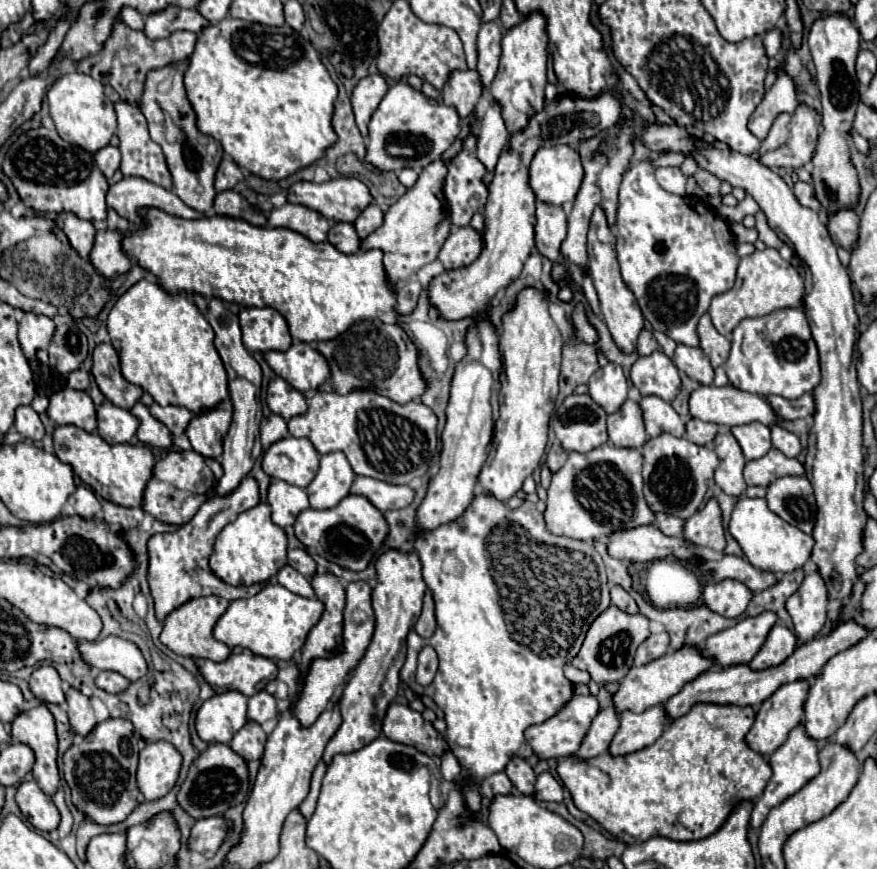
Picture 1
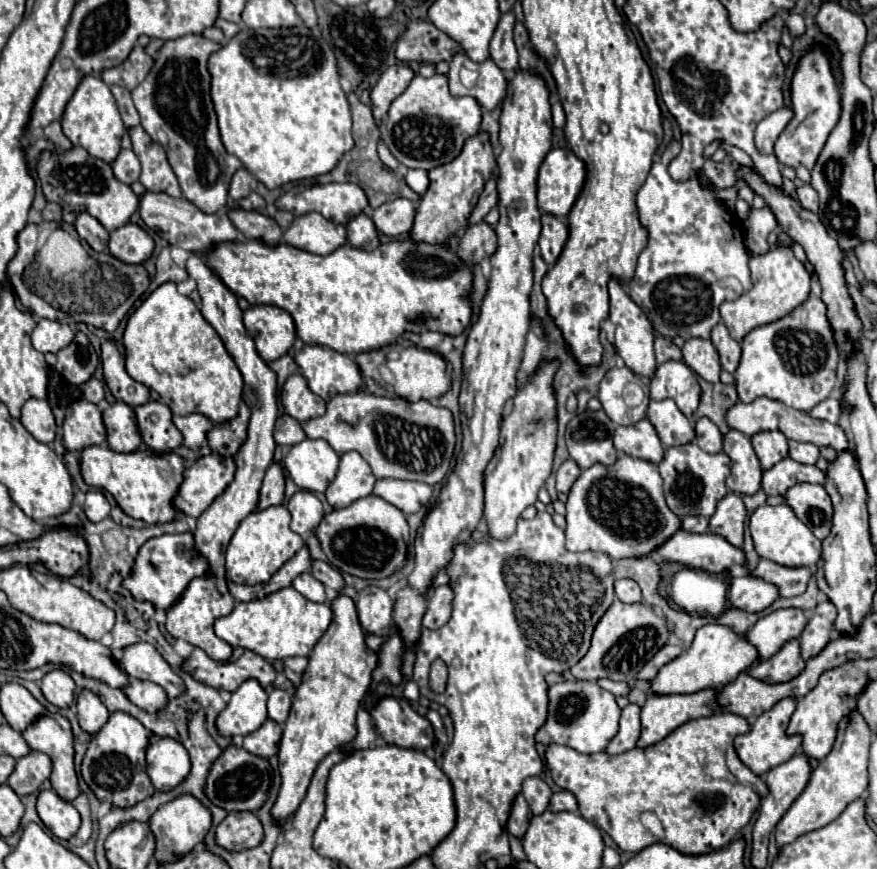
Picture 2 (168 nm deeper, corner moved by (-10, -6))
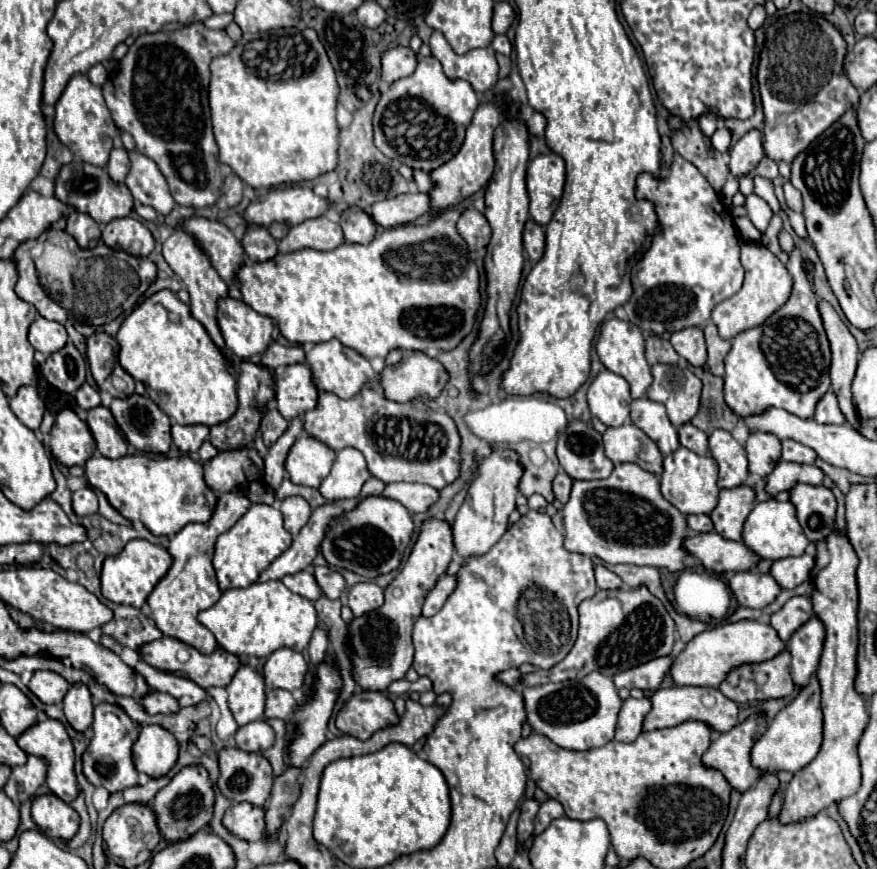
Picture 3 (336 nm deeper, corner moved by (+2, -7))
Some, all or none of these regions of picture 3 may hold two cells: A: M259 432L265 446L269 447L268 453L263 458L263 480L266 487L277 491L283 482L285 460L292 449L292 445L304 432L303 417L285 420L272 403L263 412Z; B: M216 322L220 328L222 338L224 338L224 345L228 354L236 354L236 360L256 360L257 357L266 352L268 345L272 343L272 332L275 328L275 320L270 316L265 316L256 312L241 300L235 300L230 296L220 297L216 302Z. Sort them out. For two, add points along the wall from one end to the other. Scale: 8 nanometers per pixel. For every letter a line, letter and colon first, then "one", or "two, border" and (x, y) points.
A: two, border (289, 421), (285, 430), (268, 446)
B: one

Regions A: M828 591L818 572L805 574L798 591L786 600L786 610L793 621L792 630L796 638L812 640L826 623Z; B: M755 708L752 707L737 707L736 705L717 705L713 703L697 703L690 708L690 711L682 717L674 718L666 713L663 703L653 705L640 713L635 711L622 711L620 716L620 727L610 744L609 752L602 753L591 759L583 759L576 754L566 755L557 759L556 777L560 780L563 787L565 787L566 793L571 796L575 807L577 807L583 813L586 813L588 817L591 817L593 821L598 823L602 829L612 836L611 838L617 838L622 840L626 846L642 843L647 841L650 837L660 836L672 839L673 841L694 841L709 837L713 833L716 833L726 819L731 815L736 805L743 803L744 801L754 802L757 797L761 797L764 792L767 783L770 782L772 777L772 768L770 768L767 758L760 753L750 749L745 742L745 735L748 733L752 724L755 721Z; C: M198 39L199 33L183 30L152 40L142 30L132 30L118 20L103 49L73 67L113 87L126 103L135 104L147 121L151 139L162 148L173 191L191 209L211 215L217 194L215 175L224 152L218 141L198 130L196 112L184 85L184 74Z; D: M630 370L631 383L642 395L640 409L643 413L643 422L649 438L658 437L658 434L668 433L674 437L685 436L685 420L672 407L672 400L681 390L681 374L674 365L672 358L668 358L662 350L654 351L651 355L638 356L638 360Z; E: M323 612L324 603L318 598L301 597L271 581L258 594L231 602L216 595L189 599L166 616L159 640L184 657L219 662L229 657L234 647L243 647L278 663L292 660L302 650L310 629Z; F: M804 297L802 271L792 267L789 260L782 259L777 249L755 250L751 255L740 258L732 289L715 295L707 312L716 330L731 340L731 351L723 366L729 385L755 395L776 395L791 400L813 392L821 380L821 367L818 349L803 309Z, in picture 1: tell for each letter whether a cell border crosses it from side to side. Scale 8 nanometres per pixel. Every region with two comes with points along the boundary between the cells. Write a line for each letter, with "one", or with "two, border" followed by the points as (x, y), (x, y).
A: one
B: two, border (671, 720), (651, 744), (626, 754), (612, 755), (608, 752)
C: two, border (188, 59), (173, 60), (159, 68), (152, 68), (145, 75), (136, 104)
D: two, border (642, 396), (654, 394), (670, 402)
E: two, border (230, 602), (212, 629), (213, 636), (223, 642), (230, 650)
F: two, border (802, 306), (787, 306), (762, 316), (744, 318), (733, 329), (731, 339)

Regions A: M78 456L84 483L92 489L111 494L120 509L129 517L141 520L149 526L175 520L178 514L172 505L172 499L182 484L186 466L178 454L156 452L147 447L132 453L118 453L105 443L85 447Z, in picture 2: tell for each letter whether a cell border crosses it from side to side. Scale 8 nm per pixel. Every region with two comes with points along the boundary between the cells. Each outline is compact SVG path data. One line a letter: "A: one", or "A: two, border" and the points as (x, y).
A: one

